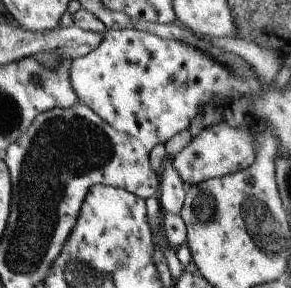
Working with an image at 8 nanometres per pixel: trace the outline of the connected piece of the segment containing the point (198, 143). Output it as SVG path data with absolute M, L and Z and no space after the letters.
M221 121L212 126L207 126L171 158L173 168L185 187L197 184L202 180L231 174L247 168L256 155L256 140L254 134L247 128L229 126L227 121Z

